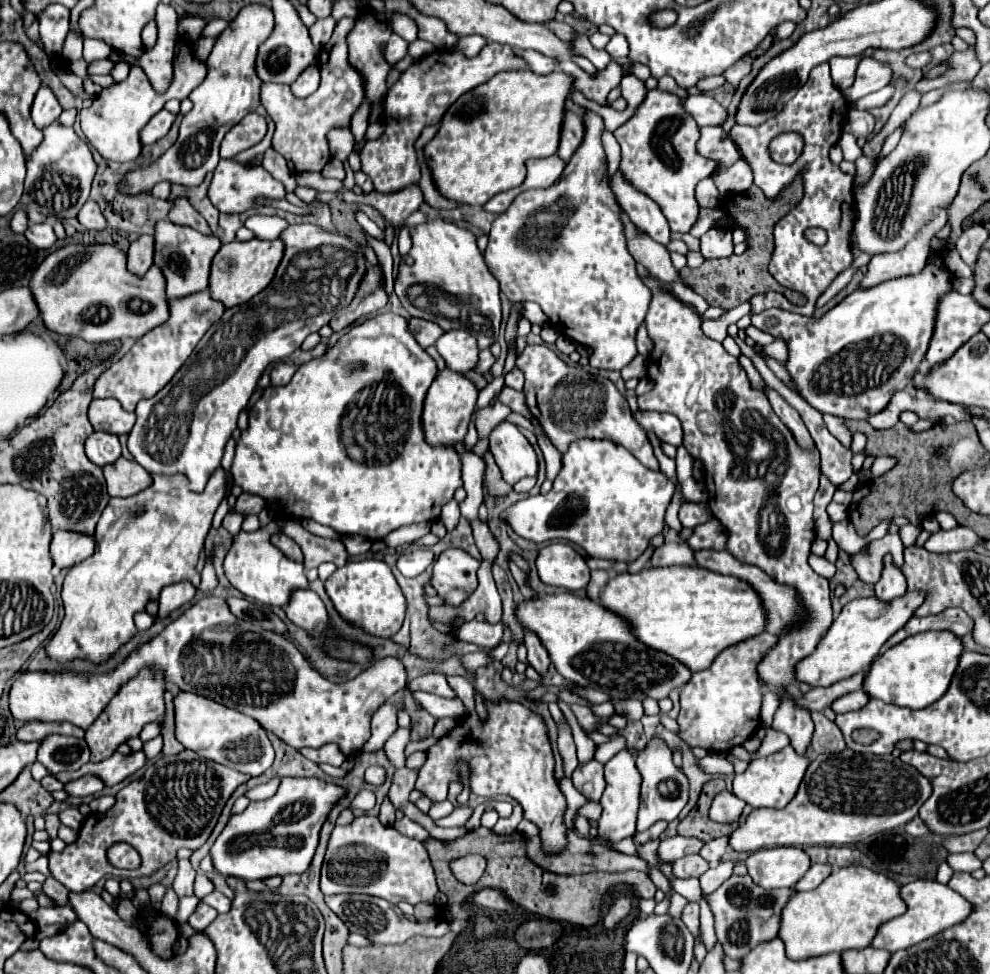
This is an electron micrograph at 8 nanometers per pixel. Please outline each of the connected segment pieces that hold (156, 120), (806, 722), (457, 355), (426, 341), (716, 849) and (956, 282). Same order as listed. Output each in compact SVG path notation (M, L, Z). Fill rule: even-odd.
M161 110L159 114L155 114L151 118L151 122L141 130L141 142L143 144L151 144L151 142L163 138L169 132L169 128L175 122L175 118L177 118L177 114L173 114L169 110Z
M783 698L779 710L775 712L771 728L787 734L797 754L807 754L813 738L813 720L809 710L799 710L793 706L791 698Z
M449 330L445 332L439 342L435 342L437 352L441 354L441 358L445 360L447 368L455 370L455 372L467 372L475 368L477 362L477 340L467 334L465 330Z
M411 318L409 320L409 332L415 336L415 340L421 348L433 346L433 342L443 334L443 330L435 322L421 320L421 318Z
M723 836L711 840L701 849L700 855L705 858L711 866L716 866L717 862L721 862L728 846L729 837Z
M955 278L952 282L953 290L961 294L970 294L974 288L974 280L972 278Z

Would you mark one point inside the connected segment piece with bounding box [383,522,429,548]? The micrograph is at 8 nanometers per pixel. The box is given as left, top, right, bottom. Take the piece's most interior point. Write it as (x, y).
(405, 535)

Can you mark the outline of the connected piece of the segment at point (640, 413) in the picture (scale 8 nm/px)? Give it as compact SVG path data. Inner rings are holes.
M637 410L635 420L649 432L653 432L659 440L679 446L683 440L683 428L677 416L667 412L651 412L651 410Z

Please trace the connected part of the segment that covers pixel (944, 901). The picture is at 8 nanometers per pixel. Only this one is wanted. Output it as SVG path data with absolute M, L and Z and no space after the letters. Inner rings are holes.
M935 880L909 882L909 884L901 886L899 894L901 894L903 902L907 904L907 912L893 920L887 920L883 926L879 926L875 938L871 940L871 948L883 948L887 952L905 950L921 940L941 934L945 928L949 928L957 922L963 922L963 918L967 918L967 914L971 912L971 904L963 896L959 896L955 890L951 890L949 886L943 886Z

